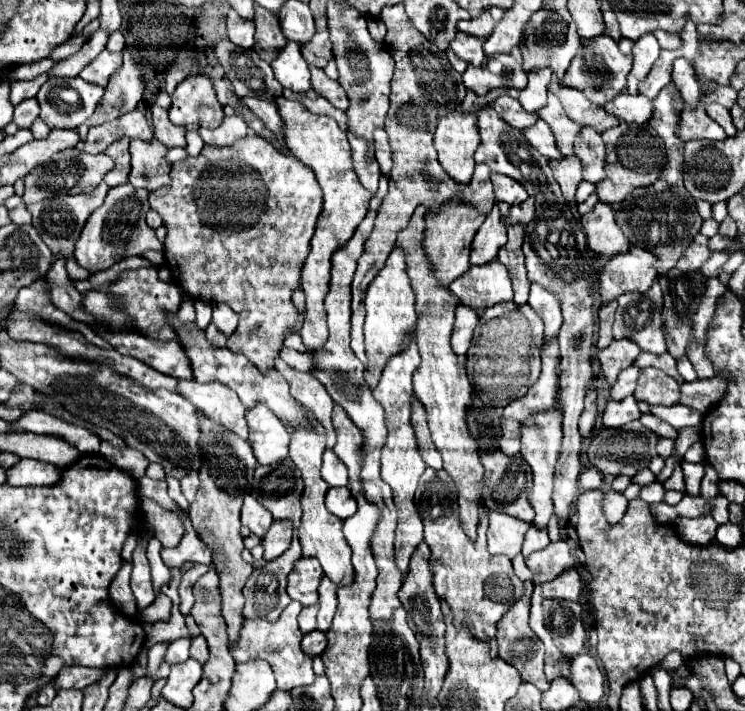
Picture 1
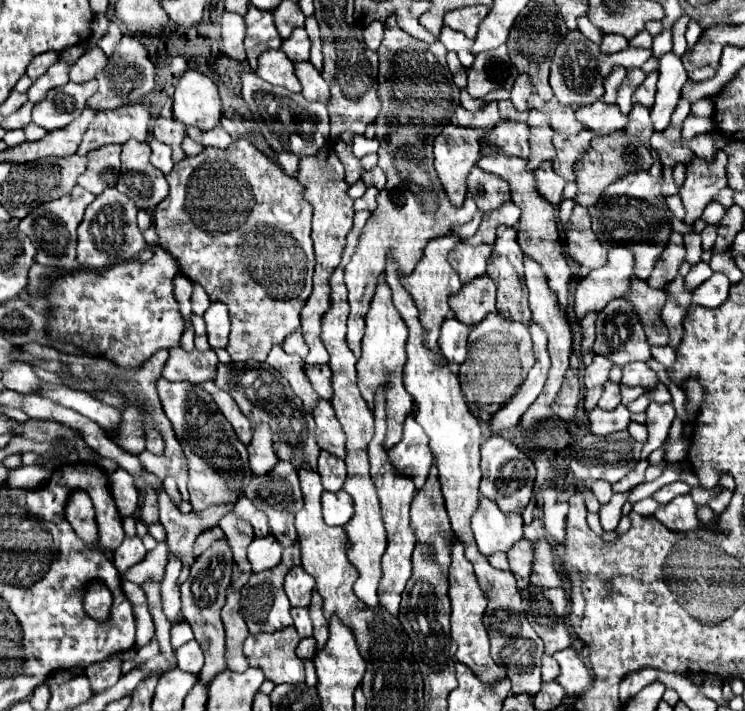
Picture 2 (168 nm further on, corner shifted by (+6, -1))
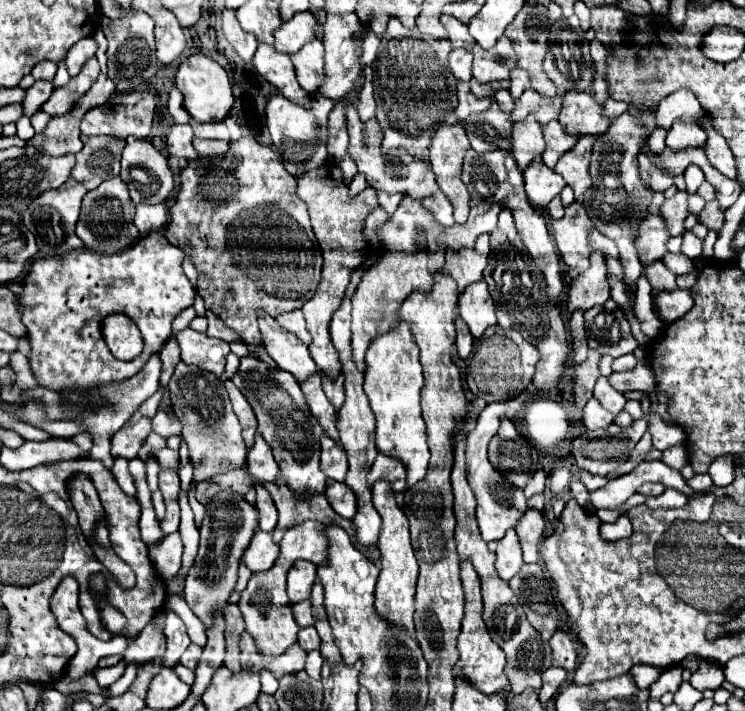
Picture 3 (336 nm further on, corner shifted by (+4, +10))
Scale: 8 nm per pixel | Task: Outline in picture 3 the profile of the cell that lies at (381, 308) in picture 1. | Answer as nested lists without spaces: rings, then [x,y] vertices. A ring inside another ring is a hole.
[[[399,321],[399,325],[377,337],[367,351],[367,373],[365,373],[365,393],[371,401],[373,415],[377,419],[377,449],[387,457],[397,457],[409,477],[409,487],[421,481],[429,465],[429,449],[425,441],[425,421],[421,417],[419,391],[423,387],[423,373],[419,363],[419,349],[413,341],[409,325]]]

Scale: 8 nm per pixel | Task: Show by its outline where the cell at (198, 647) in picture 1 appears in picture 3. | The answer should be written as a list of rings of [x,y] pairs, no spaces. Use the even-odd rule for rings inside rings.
[[[189,645],[189,649],[181,657],[181,665],[187,667],[187,669],[195,669],[199,659],[201,659],[201,647],[199,645]]]

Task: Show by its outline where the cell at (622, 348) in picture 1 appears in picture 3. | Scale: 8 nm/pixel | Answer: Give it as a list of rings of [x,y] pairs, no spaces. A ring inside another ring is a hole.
[[[589,349],[589,357],[581,365],[575,365],[573,397],[577,407],[585,407],[585,403],[593,397],[593,385],[599,379],[599,359],[601,355],[595,349]]]

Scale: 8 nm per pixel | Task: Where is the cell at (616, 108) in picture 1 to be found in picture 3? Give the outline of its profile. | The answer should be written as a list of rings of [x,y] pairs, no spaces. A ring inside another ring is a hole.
[[[569,91],[563,95],[563,109],[559,123],[569,135],[601,135],[609,129],[611,119],[601,115],[601,105],[591,93]]]

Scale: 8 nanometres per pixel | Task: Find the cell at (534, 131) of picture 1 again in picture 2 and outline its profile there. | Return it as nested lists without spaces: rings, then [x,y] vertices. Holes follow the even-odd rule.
[[[501,120],[491,130],[491,144],[497,146],[505,156],[529,158],[529,128],[523,122]]]

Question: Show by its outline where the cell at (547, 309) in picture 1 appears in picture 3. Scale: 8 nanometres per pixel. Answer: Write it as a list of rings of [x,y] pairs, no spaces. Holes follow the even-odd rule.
[[[521,393],[517,399],[507,401],[507,403],[491,403],[487,405],[481,415],[477,417],[473,429],[469,431],[469,441],[465,441],[465,455],[467,455],[467,481],[475,493],[477,499],[477,523],[479,523],[479,531],[481,537],[489,543],[489,541],[497,541],[503,539],[503,535],[507,533],[507,529],[515,527],[517,521],[521,519],[521,515],[527,511],[527,499],[523,495],[521,489],[513,487],[497,469],[493,469],[493,465],[487,459],[487,443],[491,441],[491,437],[497,433],[497,421],[499,417],[513,413],[515,409],[519,411],[525,403],[527,403],[529,395]]]

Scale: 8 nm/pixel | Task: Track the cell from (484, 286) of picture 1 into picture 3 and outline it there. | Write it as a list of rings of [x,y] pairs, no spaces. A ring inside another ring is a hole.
[[[477,281],[477,283],[469,285],[459,295],[459,315],[469,325],[473,339],[481,339],[487,327],[497,325],[495,303],[487,291],[485,281]]]

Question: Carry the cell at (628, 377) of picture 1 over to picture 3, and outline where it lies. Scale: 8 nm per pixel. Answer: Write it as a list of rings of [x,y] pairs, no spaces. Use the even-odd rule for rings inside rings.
[[[599,377],[599,379],[597,379],[595,389],[593,389],[593,397],[595,397],[609,413],[613,413],[613,415],[617,415],[619,411],[623,411],[623,405],[625,405],[623,393],[615,391],[605,377]]]

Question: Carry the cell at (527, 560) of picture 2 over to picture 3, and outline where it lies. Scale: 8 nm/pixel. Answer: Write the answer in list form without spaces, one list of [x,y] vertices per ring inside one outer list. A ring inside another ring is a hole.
[[[509,529],[507,535],[499,541],[497,545],[497,561],[495,561],[495,569],[499,573],[501,579],[509,581],[513,575],[519,573],[521,565],[523,565],[523,555],[521,555],[521,545],[517,541],[517,533],[515,529]]]

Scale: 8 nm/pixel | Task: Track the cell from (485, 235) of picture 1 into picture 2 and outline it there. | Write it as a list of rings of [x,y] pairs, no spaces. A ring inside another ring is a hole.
[[[459,240],[455,250],[451,250],[451,266],[459,274],[461,282],[469,282],[485,274],[485,264],[493,252],[493,245],[473,246],[467,240]]]

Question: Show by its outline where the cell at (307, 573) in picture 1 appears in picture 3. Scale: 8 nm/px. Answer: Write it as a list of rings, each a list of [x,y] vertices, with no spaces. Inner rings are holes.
[[[297,561],[287,575],[287,595],[291,603],[309,599],[311,587],[317,579],[317,567],[311,561]]]

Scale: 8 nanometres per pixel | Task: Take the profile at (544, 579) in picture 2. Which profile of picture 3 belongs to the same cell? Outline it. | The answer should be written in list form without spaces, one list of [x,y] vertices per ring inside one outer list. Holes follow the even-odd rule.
[[[527,509],[521,521],[515,525],[515,531],[519,535],[521,547],[523,547],[523,561],[525,563],[537,563],[539,561],[539,547],[545,533],[545,519],[543,513],[537,509]]]

